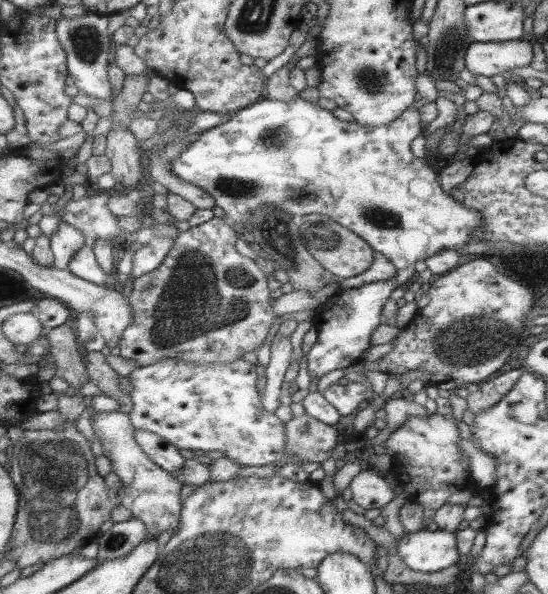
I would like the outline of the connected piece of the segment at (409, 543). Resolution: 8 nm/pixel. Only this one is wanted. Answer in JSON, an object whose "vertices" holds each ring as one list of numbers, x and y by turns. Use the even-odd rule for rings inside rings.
{"vertices":[[440,529,404,532,395,549,408,569,424,573,446,569,457,563,460,556,453,532]]}

